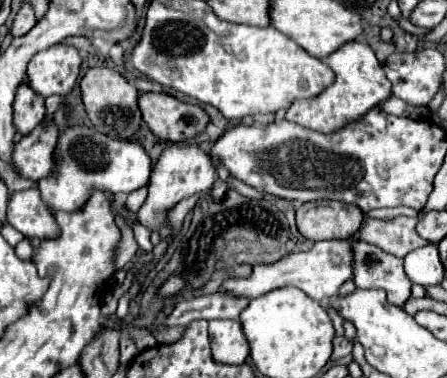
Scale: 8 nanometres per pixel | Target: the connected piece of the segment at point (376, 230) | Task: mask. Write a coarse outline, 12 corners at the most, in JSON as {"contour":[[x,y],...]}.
{"contour":[[367,218],[361,238],[405,258],[427,244],[417,218]]}

